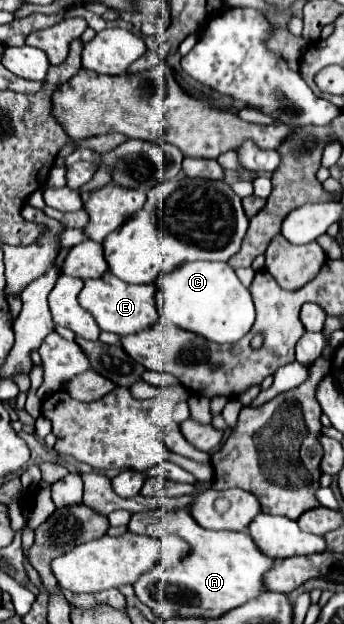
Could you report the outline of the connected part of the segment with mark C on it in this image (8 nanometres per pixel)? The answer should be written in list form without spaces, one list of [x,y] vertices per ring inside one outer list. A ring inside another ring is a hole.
[[[185,262],[179,270],[161,274],[157,286],[163,296],[163,318],[213,342],[233,344],[241,340],[255,322],[251,294],[227,262]]]

